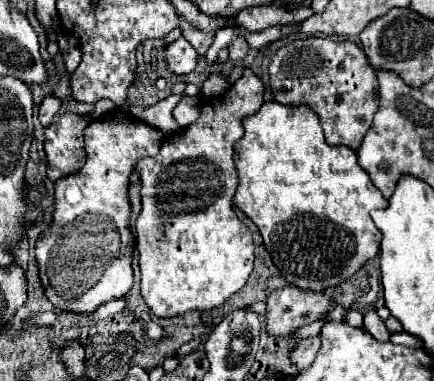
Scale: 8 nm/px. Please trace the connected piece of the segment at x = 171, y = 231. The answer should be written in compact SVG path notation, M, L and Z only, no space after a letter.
M246 68L244 76L228 88L220 100L206 102L198 122L190 124L174 136L166 136L162 150L154 158L136 164L142 180L142 212L136 220L136 252L142 272L142 298L150 310L160 316L178 316L188 310L212 310L222 306L248 280L254 266L252 234L234 212L234 192L238 176L234 168L234 144L244 136L242 120L256 114L264 104L262 80Z

